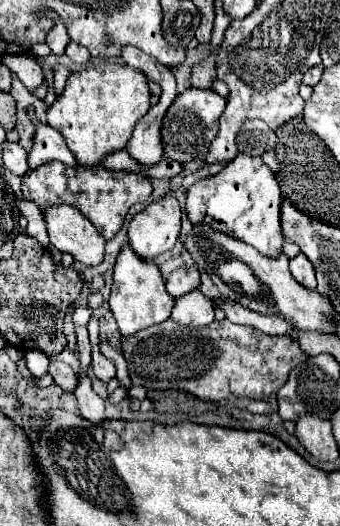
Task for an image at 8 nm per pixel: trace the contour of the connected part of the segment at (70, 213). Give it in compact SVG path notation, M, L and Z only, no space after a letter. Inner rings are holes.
M61 204L61 206L51 206L41 214L51 244L57 250L73 254L75 260L87 266L101 264L105 252L105 240L101 238L101 234L97 234L95 226L91 226L91 222L85 216L81 216L79 210Z

